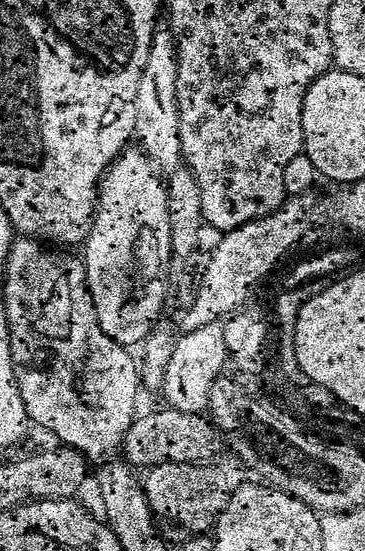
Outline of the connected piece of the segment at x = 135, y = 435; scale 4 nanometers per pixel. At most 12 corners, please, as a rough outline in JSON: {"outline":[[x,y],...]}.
{"outline":[[140,413],[124,435],[136,469],[211,460],[218,432],[200,413]]}

